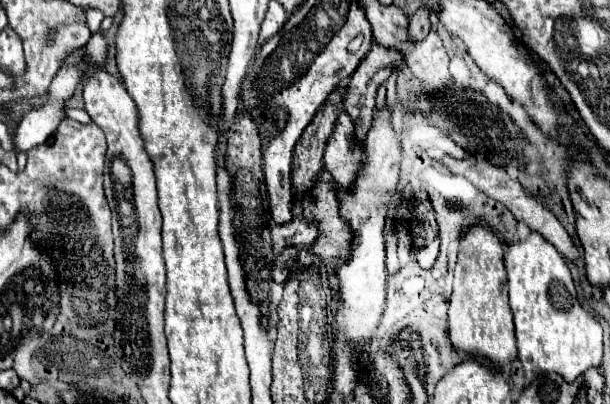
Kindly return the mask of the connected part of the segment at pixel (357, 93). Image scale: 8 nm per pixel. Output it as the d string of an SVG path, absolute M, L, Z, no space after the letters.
M372 46L372 50L366 54L366 58L360 62L360 66L350 76L348 90L344 90L344 110L354 120L356 146L364 146L368 126L372 126L372 114L374 114L374 108L376 108L378 88L392 76L394 70L402 70L402 68L404 68L404 58L400 58L400 50L386 50L384 46Z

